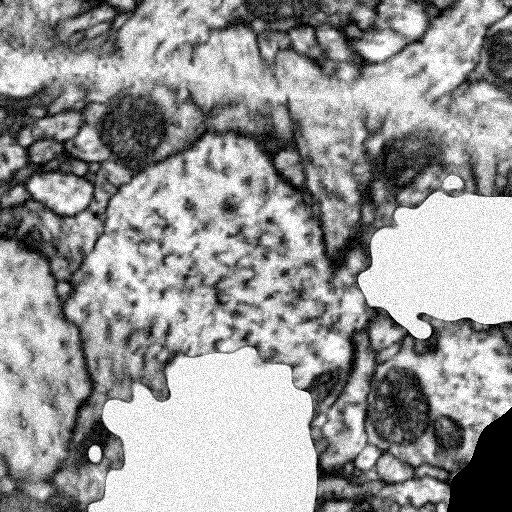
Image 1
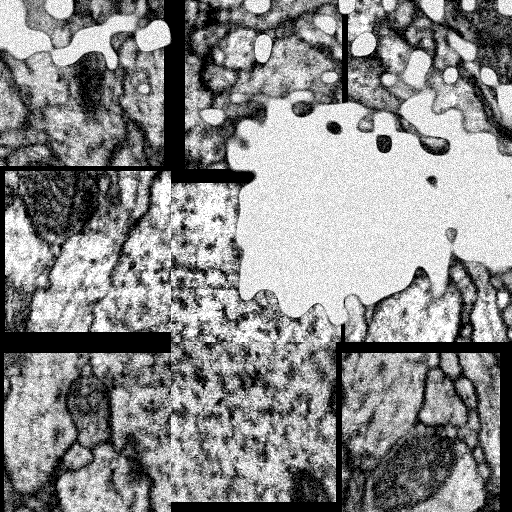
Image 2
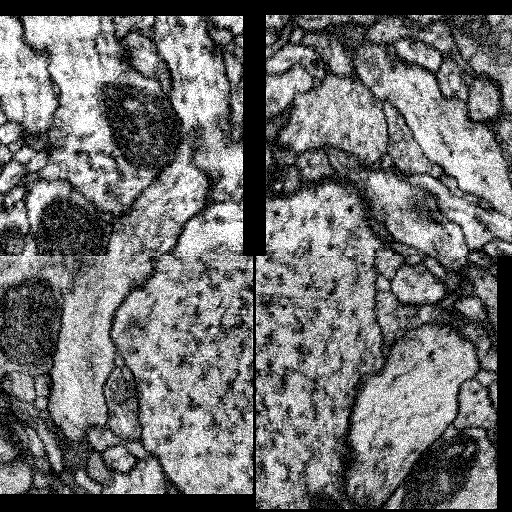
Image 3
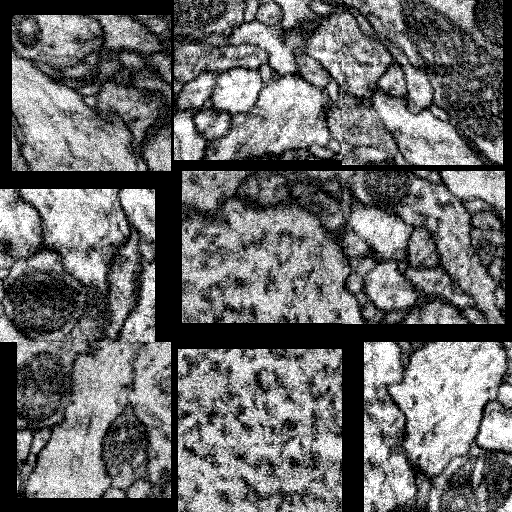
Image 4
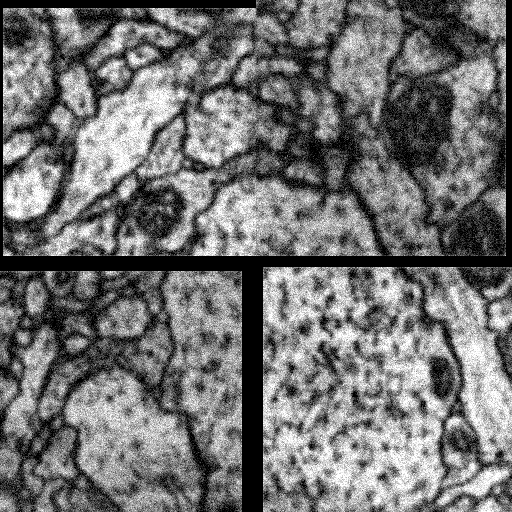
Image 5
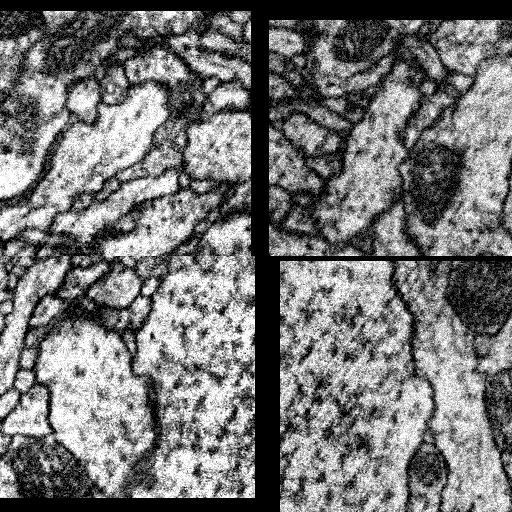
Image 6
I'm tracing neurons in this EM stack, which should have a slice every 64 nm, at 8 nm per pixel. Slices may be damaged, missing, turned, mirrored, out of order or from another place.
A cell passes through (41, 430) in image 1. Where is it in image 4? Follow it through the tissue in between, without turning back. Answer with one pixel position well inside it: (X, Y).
(450, 379)

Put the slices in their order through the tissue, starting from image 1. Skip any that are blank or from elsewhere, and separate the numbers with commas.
1, 5, 3, 6, 2, 4

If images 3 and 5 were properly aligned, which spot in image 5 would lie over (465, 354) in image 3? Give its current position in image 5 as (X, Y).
(75, 397)

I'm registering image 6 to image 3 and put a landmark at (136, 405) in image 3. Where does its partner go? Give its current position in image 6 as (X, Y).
(413, 484)

